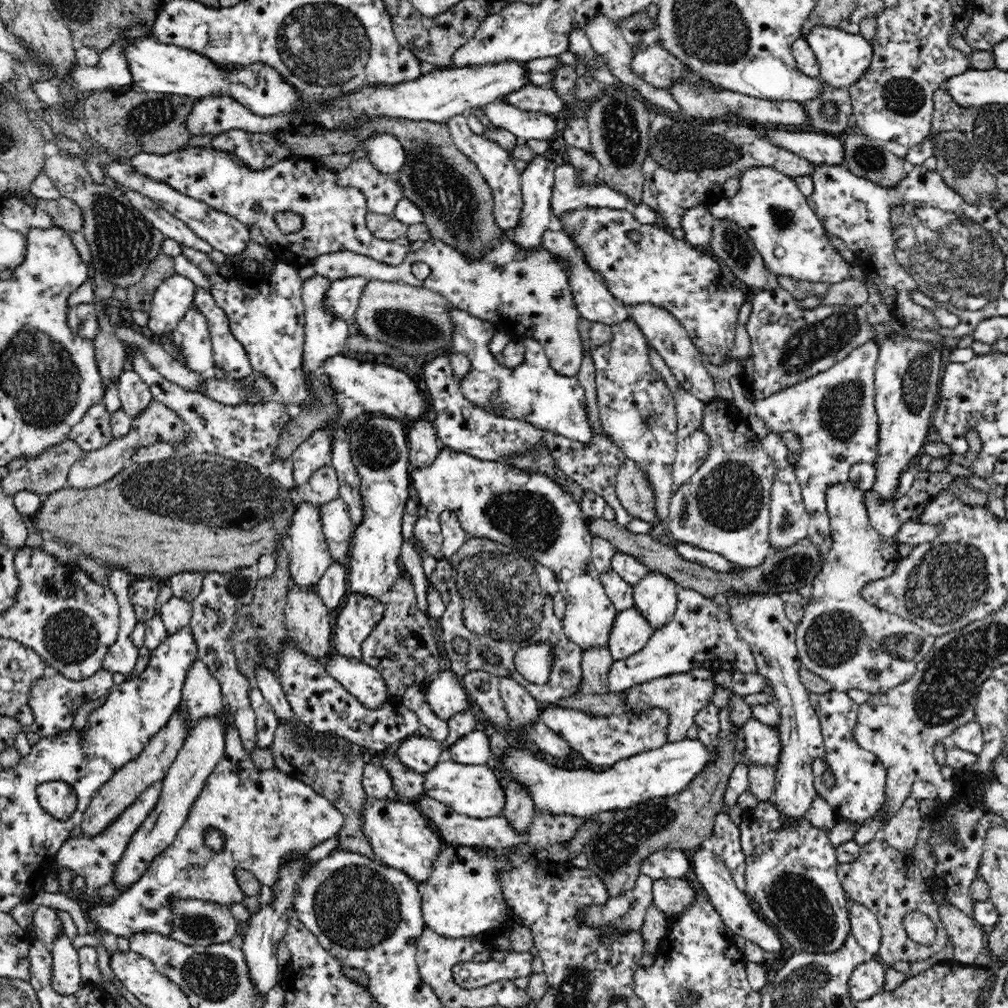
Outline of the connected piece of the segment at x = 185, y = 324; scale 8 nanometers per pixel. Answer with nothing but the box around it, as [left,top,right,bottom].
[172,304,215,379]

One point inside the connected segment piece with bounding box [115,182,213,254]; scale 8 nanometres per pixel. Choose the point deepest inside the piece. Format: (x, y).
(170, 226)

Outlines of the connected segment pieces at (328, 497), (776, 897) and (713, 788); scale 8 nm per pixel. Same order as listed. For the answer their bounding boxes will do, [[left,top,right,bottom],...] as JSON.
[[294,465,340,506],[732,801,851,955],[583,731,739,897]]

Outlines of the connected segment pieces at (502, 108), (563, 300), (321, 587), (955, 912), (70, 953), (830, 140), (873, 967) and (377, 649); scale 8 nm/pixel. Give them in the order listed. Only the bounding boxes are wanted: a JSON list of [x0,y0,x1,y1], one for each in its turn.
[[482,101,556,141],[312,235,583,377],[318,560,348,611],[938,900,984,965],[50,930,84,996],[763,127,844,165],[848,957,886,1003],[361,576,441,699]]

